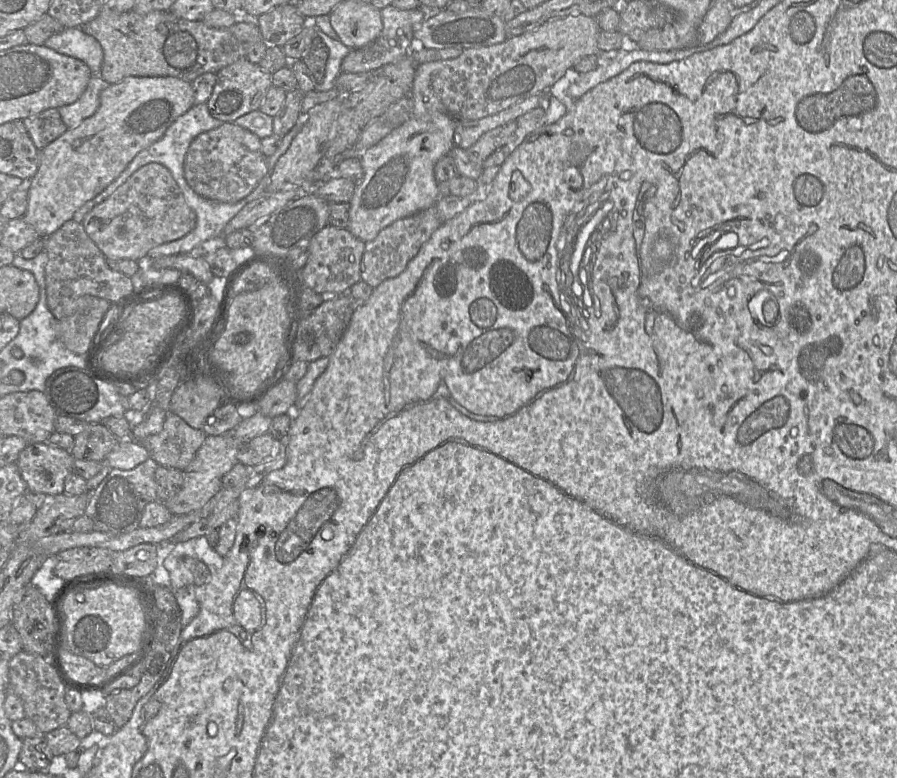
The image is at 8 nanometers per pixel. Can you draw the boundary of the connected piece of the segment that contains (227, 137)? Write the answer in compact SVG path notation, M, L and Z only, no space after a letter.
M234 122L199 134L191 143L184 160L184 176L189 186L200 196L223 203L236 203L249 195L268 173L267 157L261 149L261 139Z

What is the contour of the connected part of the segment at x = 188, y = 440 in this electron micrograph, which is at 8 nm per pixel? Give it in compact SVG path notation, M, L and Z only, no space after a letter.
M168 411L162 430L140 442L159 465L184 471L207 435Z

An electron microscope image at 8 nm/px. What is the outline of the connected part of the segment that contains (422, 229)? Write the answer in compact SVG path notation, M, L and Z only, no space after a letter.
M434 205L411 216L398 219L382 229L374 240L365 242L365 251L361 260L361 280L375 288L384 280L398 276L441 224L442 220Z

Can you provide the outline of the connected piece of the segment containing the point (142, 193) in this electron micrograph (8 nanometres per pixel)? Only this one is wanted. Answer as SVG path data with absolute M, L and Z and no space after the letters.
M149 163L135 171L108 198L88 212L82 222L84 229L106 258L130 259L145 263L149 250L178 240L196 226L196 214L187 204L171 172L160 163Z

